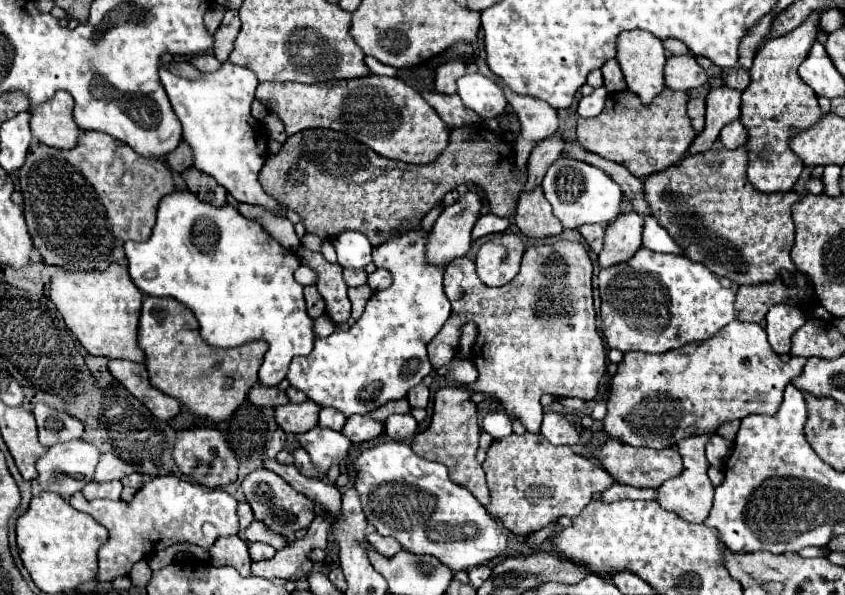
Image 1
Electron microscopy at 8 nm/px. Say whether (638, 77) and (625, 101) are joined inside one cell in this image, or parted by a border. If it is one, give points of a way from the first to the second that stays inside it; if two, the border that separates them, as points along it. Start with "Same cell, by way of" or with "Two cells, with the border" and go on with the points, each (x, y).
Two cells, with the border (628, 89), (631, 92), (635, 92), (642, 99), (643, 104), (651, 104), (655, 96), (658, 96), (666, 87)

